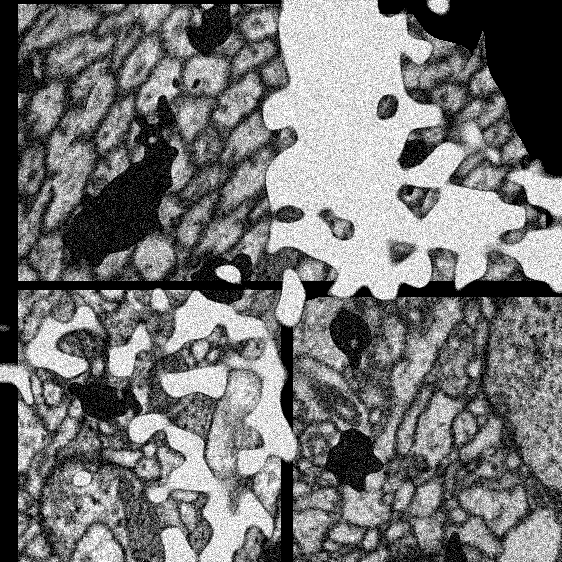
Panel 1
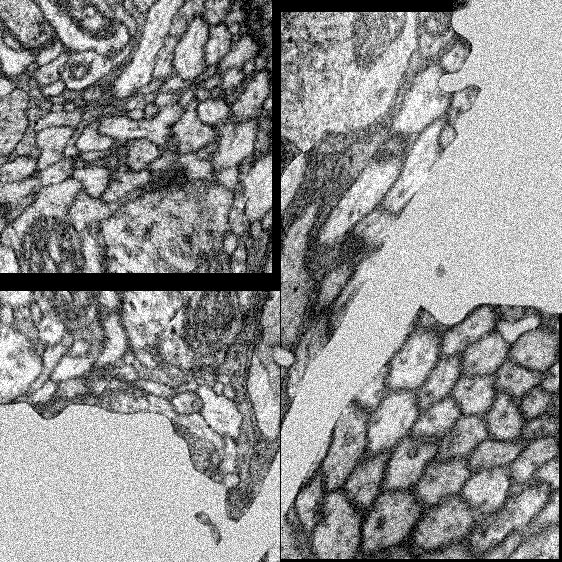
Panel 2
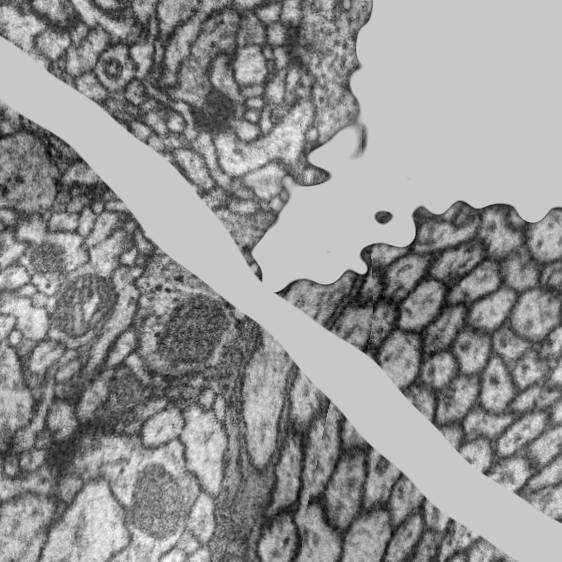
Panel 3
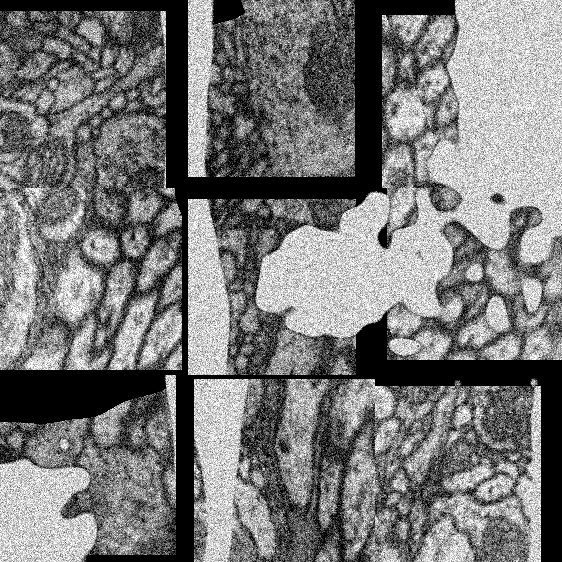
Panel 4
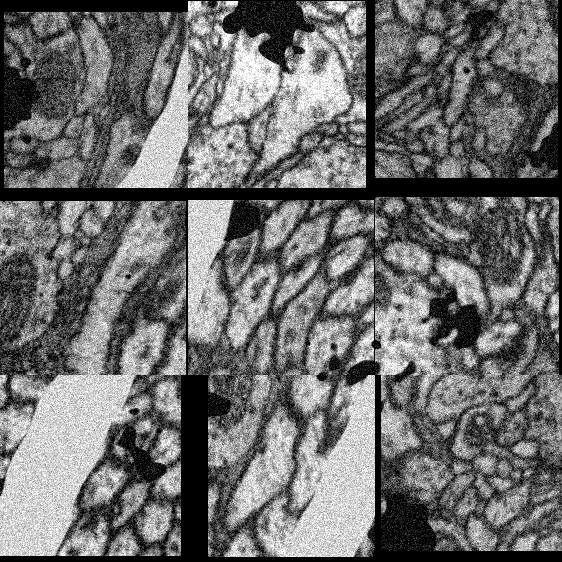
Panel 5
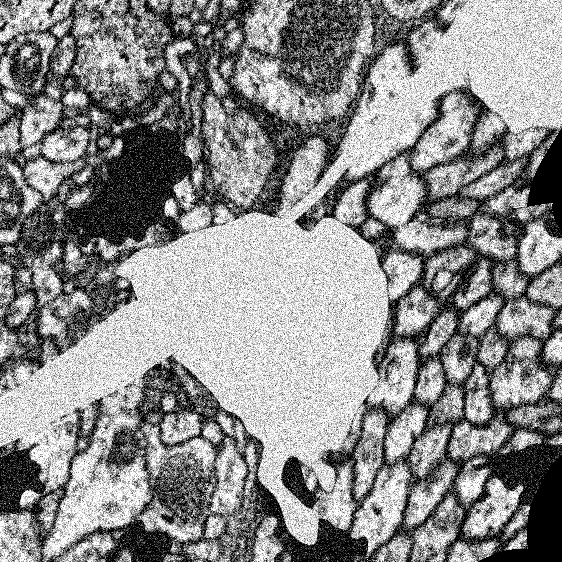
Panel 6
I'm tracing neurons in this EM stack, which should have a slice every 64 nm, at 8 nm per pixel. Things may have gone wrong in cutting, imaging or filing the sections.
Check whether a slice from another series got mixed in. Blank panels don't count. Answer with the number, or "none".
none

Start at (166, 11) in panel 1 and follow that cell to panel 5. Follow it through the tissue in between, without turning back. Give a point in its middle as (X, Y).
(176, 410)

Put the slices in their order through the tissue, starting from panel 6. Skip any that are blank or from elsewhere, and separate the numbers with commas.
6, 5, 4, 3, 2, 1

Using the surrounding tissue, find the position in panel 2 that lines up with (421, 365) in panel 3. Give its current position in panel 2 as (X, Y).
(424, 407)

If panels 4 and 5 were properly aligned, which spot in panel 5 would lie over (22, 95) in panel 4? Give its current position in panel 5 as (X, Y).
(451, 515)

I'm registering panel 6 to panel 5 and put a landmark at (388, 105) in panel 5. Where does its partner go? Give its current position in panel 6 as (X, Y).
(136, 118)

